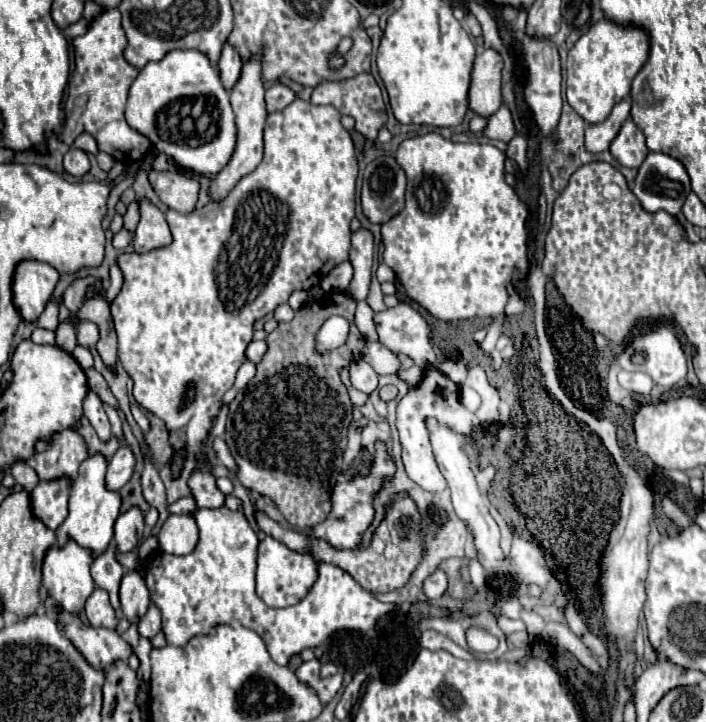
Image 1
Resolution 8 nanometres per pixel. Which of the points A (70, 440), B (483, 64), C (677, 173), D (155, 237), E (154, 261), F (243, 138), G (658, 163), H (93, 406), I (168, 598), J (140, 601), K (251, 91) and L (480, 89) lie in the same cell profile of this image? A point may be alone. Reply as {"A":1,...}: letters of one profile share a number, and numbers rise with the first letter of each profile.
{"A":1,"B":2,"C":3,"D":4,"E":5,"F":6,"G":3,"H":7,"I":8,"J":9,"K":6,"L":2}

